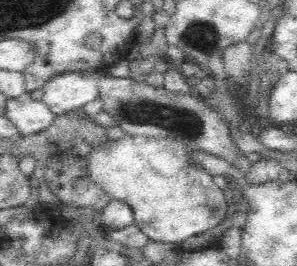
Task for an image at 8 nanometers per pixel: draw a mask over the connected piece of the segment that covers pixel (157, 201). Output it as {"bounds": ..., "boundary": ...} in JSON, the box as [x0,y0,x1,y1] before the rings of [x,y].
{"bounds":[88,136,230,249],"boundary":[[[130,136],[112,140],[92,148],[88,154],[88,175],[106,194],[110,200],[125,202],[133,210],[133,222],[150,241],[159,242],[165,249],[171,249],[188,237],[206,232],[226,218],[226,210],[230,202],[223,190],[212,181],[212,175],[193,160],[193,154],[199,150],[195,146],[186,146],[175,138],[164,136]]]}

